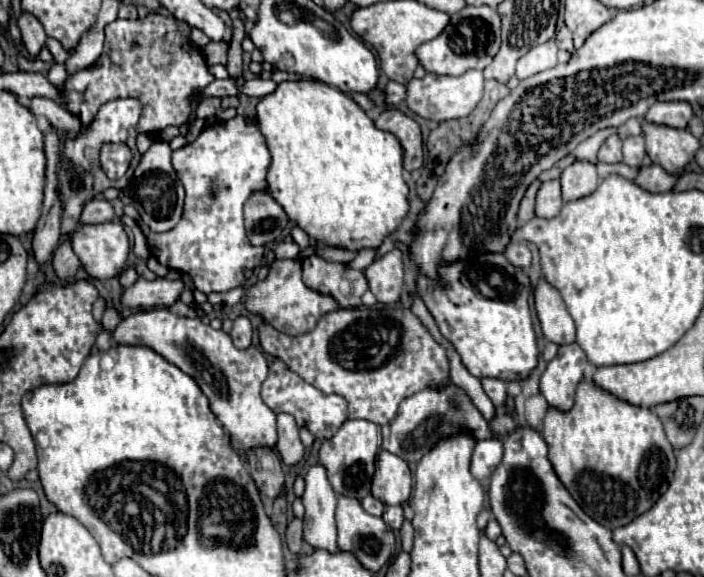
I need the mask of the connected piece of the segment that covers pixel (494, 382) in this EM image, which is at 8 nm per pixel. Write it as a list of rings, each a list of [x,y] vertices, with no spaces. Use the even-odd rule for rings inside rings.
[[[483,378],[481,380],[485,394],[491,398],[495,406],[503,406],[507,400],[507,384],[499,378]]]

